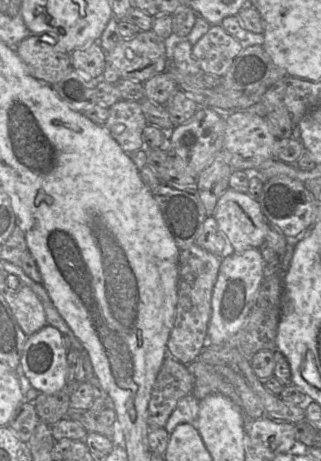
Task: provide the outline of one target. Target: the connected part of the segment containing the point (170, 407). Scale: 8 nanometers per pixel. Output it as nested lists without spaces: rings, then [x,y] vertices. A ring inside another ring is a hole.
[[[169,354],[165,357],[156,377],[148,404],[149,429],[164,428],[178,401],[192,395],[194,376],[187,365]]]

